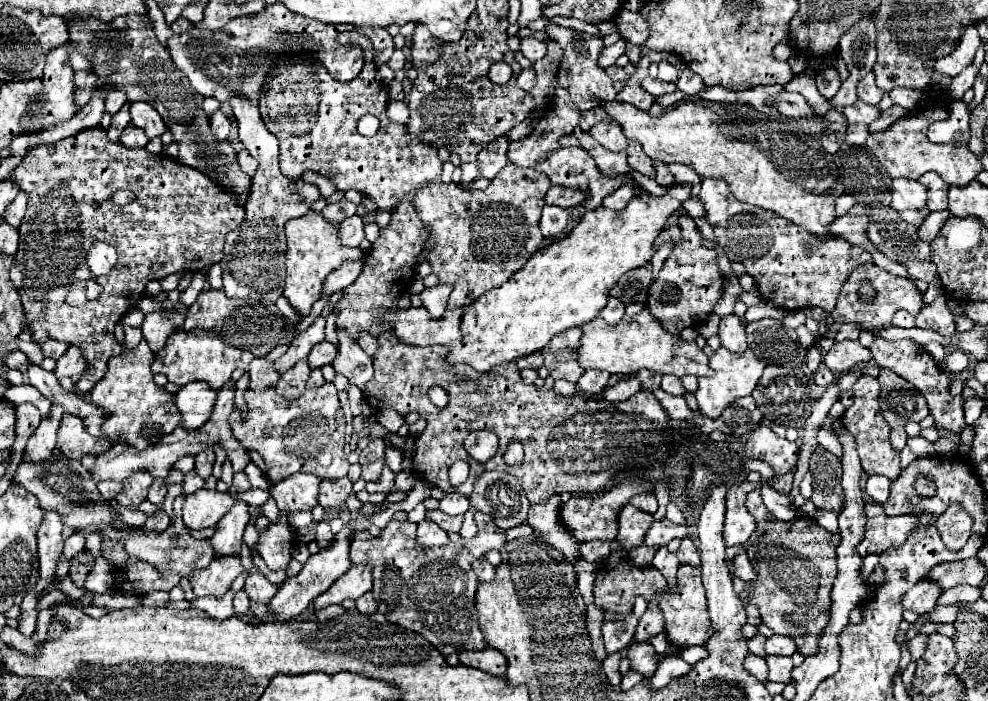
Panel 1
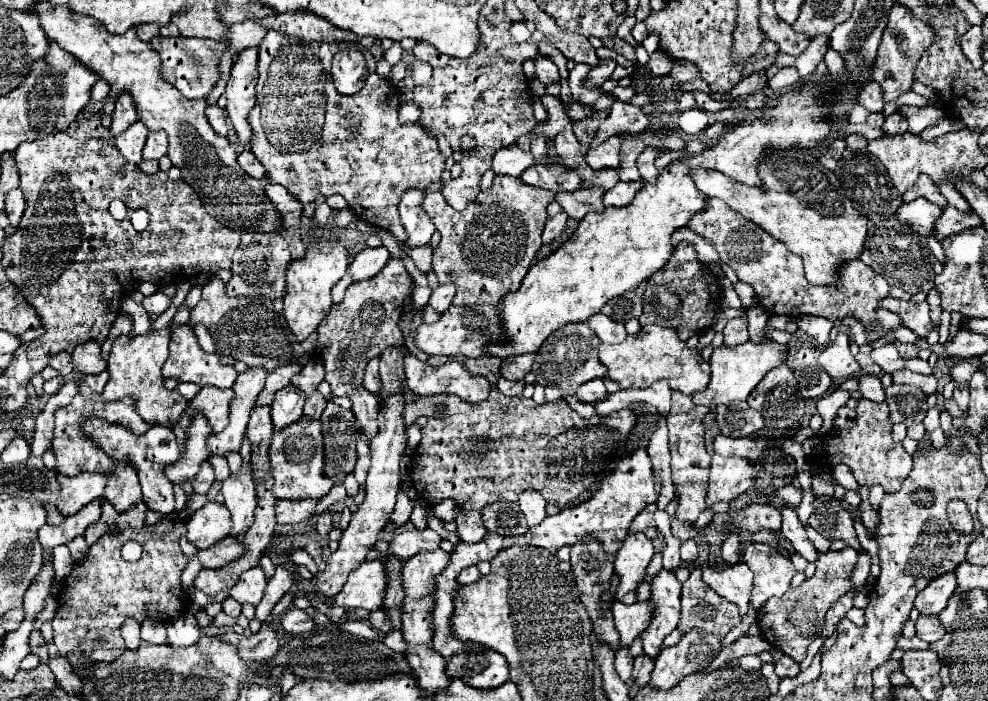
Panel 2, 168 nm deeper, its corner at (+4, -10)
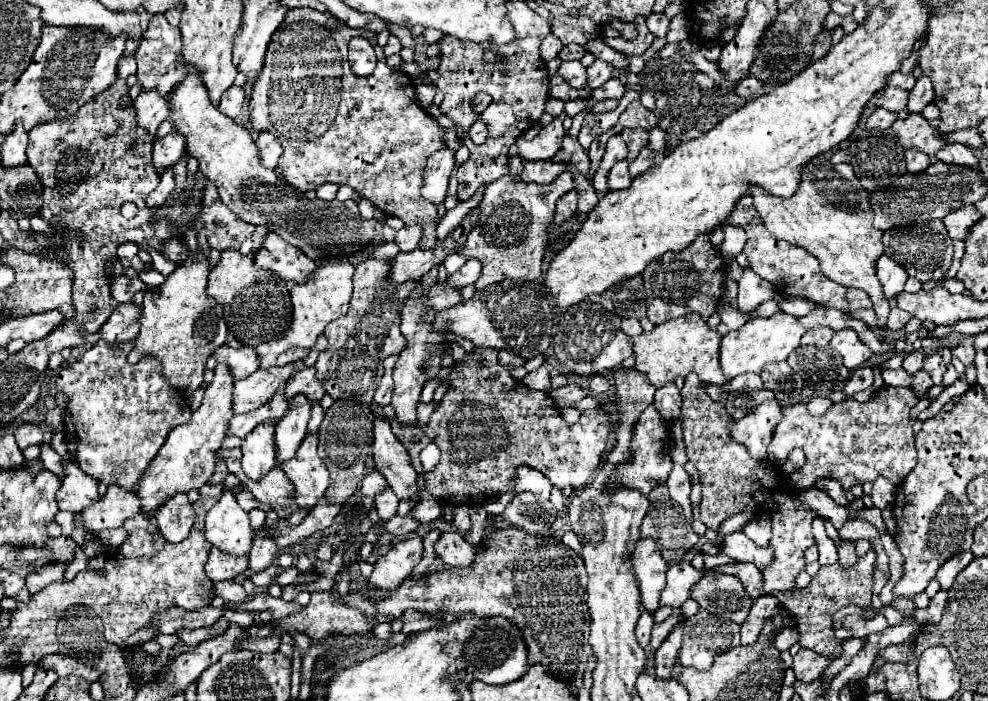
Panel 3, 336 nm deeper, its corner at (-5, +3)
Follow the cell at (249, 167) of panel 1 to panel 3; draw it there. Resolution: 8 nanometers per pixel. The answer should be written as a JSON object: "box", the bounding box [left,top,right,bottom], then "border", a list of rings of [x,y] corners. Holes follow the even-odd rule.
{"box":[257,134,283,168],"border":[[[259,134],[257,136],[257,146],[259,146],[259,152],[261,152],[261,160],[265,164],[265,168],[275,168],[277,166],[277,160],[279,156],[283,154],[283,148],[279,144],[279,140],[273,136],[273,134]]]}

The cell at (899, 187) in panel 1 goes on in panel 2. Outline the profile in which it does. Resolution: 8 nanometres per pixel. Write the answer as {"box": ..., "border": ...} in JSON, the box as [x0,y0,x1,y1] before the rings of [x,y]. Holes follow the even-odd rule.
{"box":[896,197,942,235],"border":[[[920,197],[914,201],[902,203],[896,211],[896,219],[902,225],[912,227],[920,235],[932,235],[932,227],[934,227],[934,221],[938,219],[938,213],[942,213],[942,209],[938,209],[934,203]]]}

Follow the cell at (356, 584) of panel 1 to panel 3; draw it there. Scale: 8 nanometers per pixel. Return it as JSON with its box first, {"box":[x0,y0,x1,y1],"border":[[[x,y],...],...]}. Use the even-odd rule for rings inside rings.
{"box":[369,538,423,592],"border":[[[409,538],[403,542],[397,542],[385,556],[381,556],[375,562],[375,570],[369,578],[369,586],[373,590],[387,590],[393,592],[399,588],[399,584],[411,576],[413,568],[419,564],[423,556],[423,544],[421,538]]]}

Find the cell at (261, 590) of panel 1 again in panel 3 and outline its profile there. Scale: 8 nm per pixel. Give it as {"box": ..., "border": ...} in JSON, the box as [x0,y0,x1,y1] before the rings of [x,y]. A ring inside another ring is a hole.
{"box":[249,528,277,572],"border":[[[265,528],[255,532],[255,542],[253,542],[253,550],[249,556],[249,568],[253,572],[261,572],[265,570],[273,560],[277,558],[277,546],[271,540],[269,532]]]}

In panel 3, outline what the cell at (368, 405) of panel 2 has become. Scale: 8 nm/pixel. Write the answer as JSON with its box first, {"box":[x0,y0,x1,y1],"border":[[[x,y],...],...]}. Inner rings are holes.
{"box":[373,420,421,500],"border":[[[375,420],[373,462],[375,468],[387,478],[399,500],[413,500],[421,492],[417,484],[417,472],[411,466],[405,446],[391,432],[389,420]]]}

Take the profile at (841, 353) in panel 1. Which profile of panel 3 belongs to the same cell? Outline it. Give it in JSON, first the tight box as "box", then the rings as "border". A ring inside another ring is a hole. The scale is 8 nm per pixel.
{"box":[831,328,871,370],"border":[[[843,328],[833,334],[831,346],[843,356],[843,362],[849,370],[857,370],[871,358],[871,350],[859,340],[857,332],[851,328]]]}

